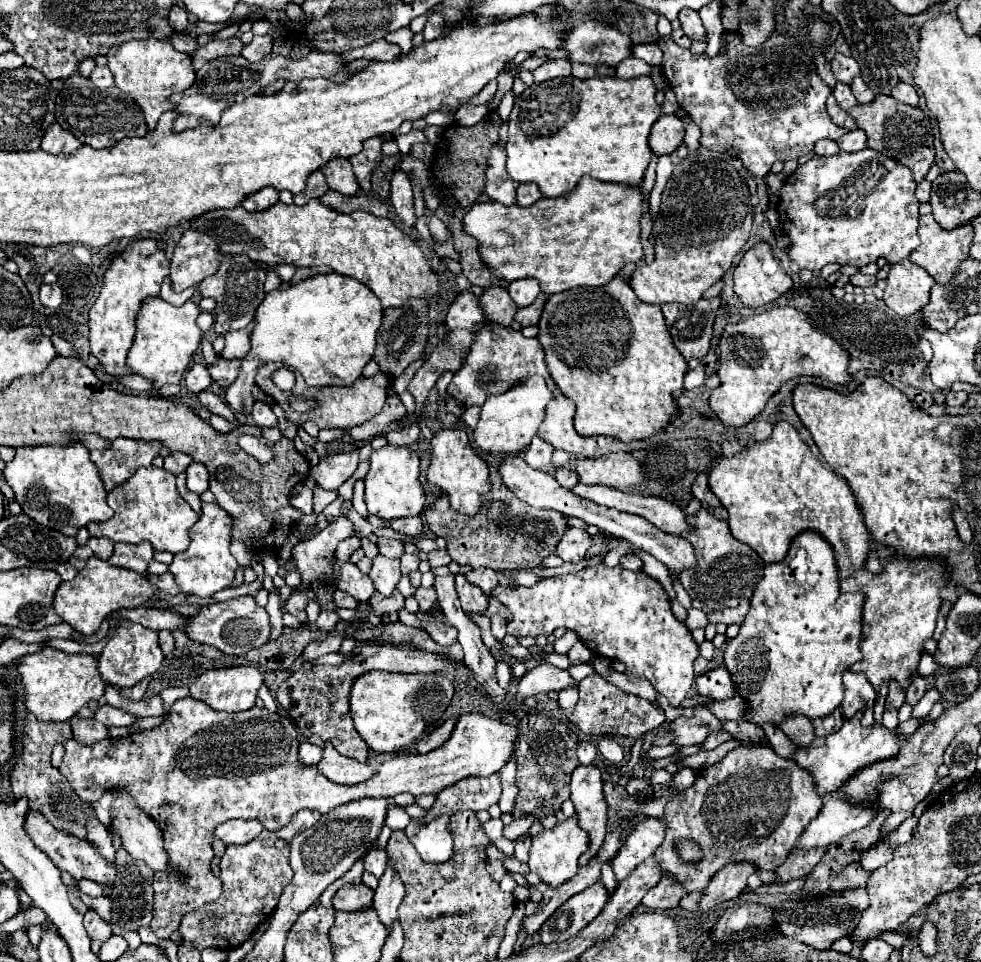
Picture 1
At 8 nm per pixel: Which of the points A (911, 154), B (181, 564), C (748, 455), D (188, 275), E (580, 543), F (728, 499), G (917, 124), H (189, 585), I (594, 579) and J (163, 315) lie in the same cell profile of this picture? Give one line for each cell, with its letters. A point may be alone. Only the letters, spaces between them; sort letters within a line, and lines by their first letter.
A G
B H
C F
D
E
I
J

